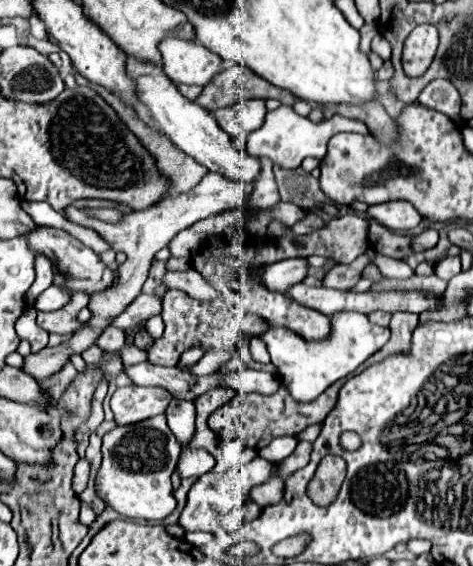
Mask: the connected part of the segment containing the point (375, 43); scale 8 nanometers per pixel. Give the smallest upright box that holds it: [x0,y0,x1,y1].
[372,36,390,60]

